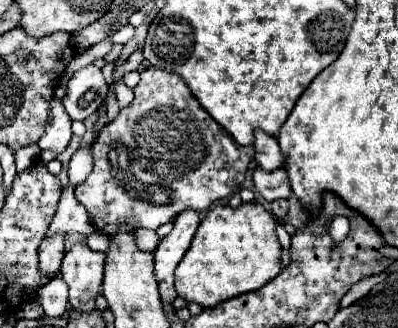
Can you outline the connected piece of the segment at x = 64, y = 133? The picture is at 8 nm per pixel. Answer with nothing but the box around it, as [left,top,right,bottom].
[38,100,72,154]

